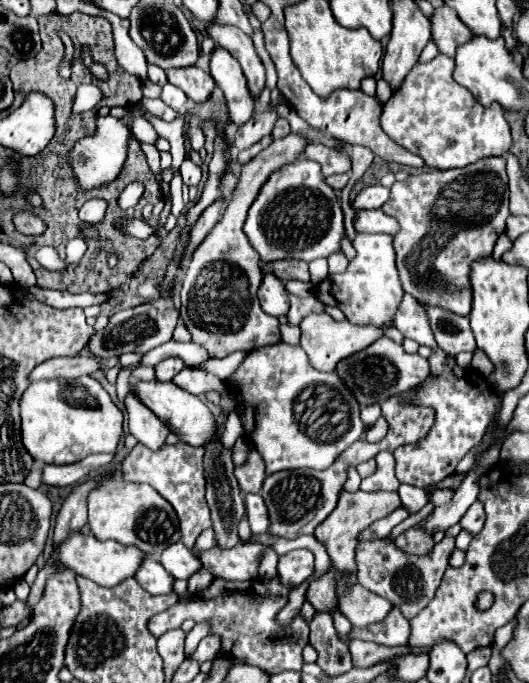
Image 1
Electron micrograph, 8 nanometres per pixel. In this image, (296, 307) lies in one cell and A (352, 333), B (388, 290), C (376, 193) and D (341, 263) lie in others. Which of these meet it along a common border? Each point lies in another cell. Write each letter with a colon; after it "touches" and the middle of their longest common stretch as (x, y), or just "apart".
A: touches (309, 314)
B: touches (319, 299)
C: apart
D: apart

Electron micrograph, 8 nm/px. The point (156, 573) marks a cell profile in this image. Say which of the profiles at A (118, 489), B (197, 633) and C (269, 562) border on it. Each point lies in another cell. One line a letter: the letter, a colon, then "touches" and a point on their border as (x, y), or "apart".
A: touches (151, 554)
B: apart
C: apart

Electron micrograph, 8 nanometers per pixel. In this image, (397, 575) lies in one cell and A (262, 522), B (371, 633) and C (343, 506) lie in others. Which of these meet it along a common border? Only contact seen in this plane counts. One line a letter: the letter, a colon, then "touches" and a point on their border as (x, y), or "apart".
A: apart
B: touches (401, 612)
C: touches (355, 562)

